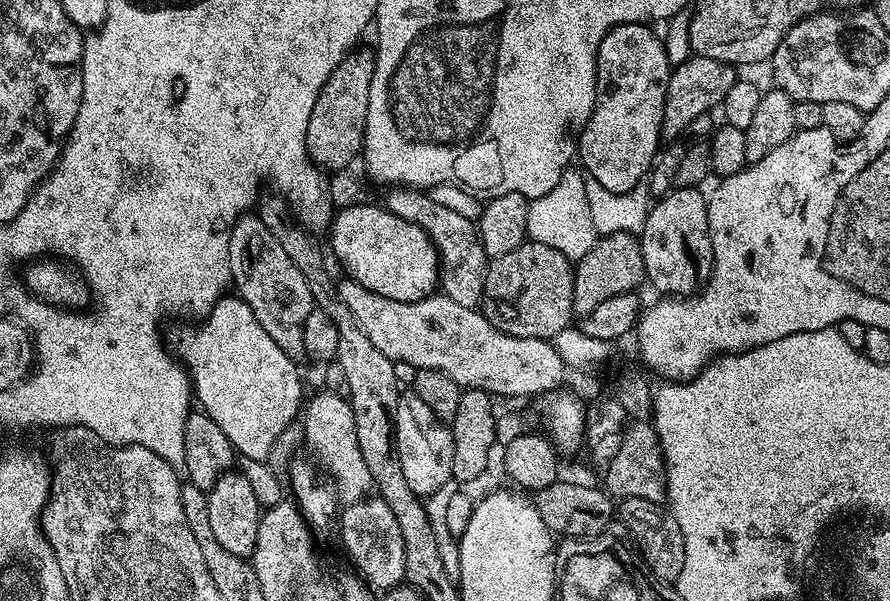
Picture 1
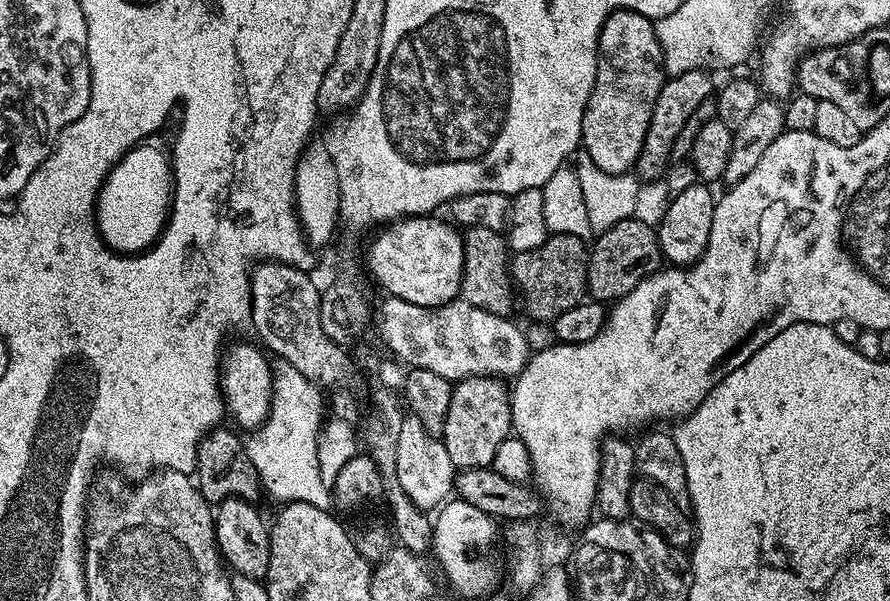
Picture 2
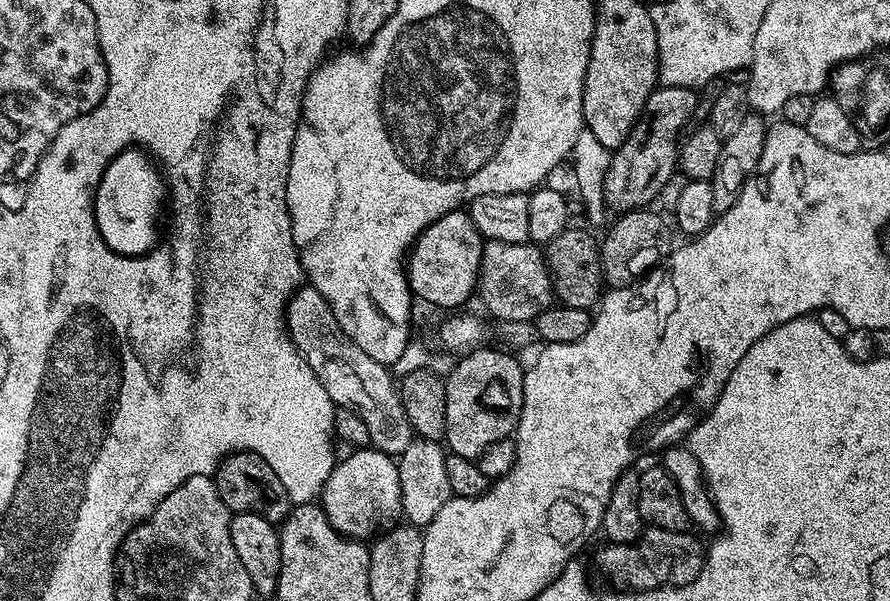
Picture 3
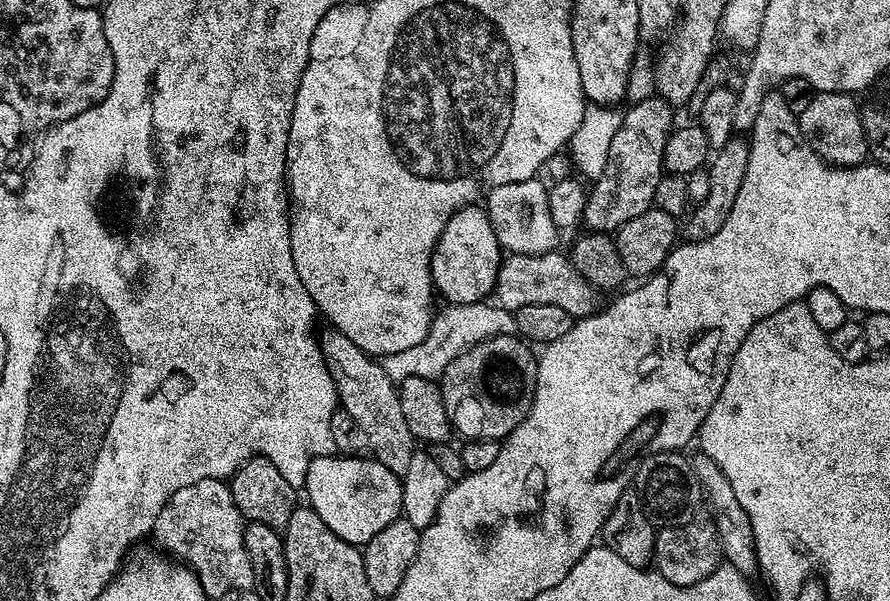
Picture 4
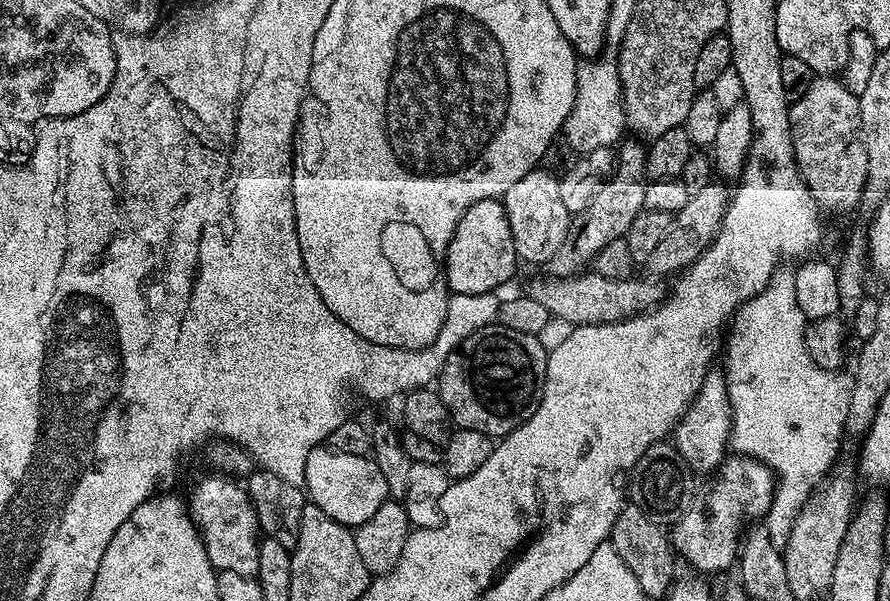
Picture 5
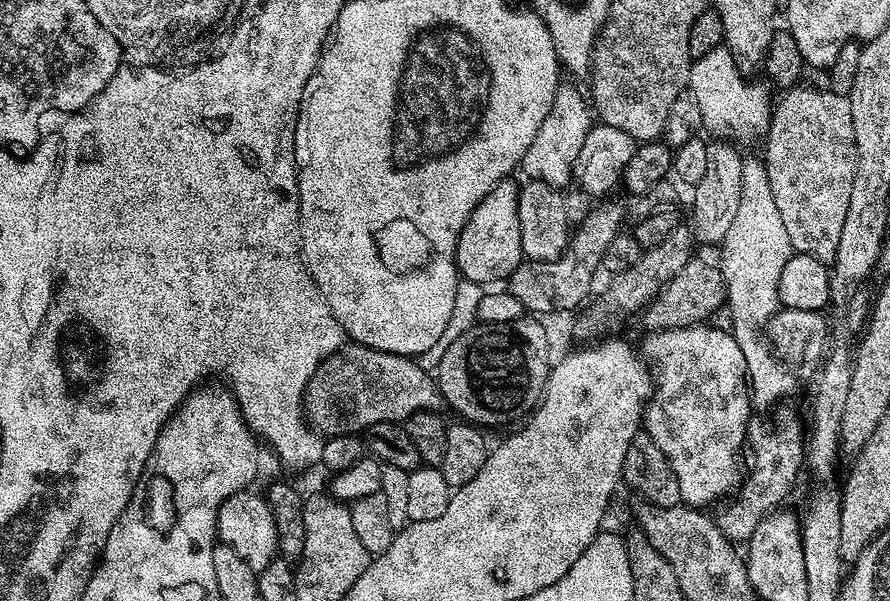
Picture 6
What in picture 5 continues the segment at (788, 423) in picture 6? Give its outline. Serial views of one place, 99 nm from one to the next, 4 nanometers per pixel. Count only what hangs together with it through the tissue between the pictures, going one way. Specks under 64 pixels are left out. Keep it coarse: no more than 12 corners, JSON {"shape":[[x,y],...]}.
{"shape":[[754,456],[671,525],[675,555],[700,572],[737,563],[744,520],[767,517],[778,483]]}

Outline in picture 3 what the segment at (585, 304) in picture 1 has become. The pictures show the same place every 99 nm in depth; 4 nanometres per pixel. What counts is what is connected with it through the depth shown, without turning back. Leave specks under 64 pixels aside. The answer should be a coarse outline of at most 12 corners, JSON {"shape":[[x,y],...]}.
{"shape":[[653,210],[617,215],[599,241],[608,288],[635,284],[672,251]]}

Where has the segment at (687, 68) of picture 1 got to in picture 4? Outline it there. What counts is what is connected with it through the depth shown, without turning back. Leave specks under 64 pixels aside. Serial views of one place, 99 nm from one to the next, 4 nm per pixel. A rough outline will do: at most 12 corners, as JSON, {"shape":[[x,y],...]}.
{"shape":[[673,105],[623,113],[582,224],[615,233],[653,207]]}

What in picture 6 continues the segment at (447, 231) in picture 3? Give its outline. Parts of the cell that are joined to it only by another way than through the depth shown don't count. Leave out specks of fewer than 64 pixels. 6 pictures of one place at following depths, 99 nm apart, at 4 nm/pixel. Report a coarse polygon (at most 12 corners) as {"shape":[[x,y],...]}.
{"shape":[[498,182],[470,214],[456,271],[496,286],[525,259],[521,185]]}

